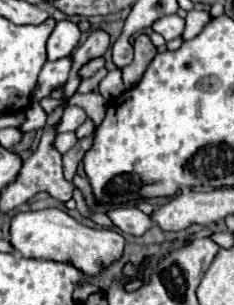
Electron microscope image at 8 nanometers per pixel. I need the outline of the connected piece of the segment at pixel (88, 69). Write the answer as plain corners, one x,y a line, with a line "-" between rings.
100,56
100,58
92,58
92,60
88,60
80,70
78,70
78,76
84,80
84,78
90,78
90,76
94,76
100,68
104,68
104,58

